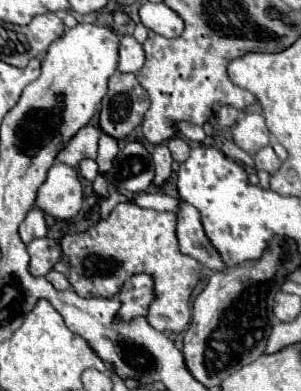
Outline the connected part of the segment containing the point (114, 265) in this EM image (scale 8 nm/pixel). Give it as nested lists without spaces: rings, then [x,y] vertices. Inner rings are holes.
[[[117,204],[109,218],[97,222],[95,226],[91,226],[87,232],[79,232],[79,234],[69,234],[63,236],[61,240],[61,250],[63,254],[69,258],[69,282],[73,286],[73,290],[77,294],[81,294],[83,298],[111,298],[115,296],[123,282],[127,278],[131,278],[133,274],[151,274],[153,276],[153,292],[155,292],[155,300],[151,302],[151,310],[149,310],[149,324],[161,332],[173,332],[179,334],[185,330],[185,326],[191,320],[191,308],[189,308],[189,298],[191,292],[199,280],[199,272],[201,266],[195,258],[189,258],[185,254],[179,252],[177,236],[175,236],[175,224],[177,224],[177,216],[175,212],[157,212],[157,210],[143,210],[135,204]]]

